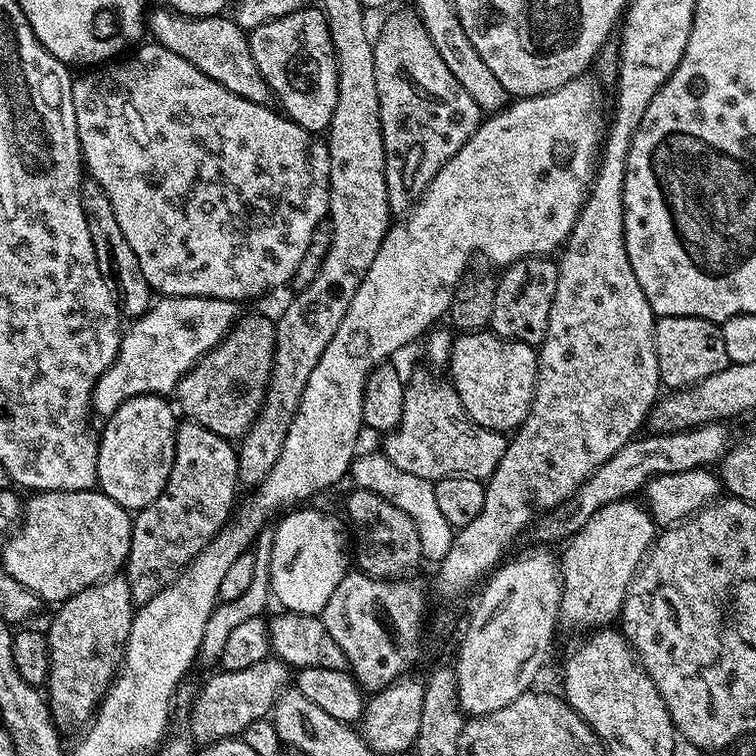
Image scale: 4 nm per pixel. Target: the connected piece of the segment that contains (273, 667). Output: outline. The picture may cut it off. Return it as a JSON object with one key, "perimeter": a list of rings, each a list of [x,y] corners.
{"perimeter":[[[275,658],[254,662],[254,666],[246,666],[246,670],[213,672],[216,673],[201,686],[200,693],[195,693],[190,705],[192,739],[204,746],[214,744],[217,740],[243,737],[246,726],[250,726],[250,722],[265,719],[290,684],[288,665]]]}

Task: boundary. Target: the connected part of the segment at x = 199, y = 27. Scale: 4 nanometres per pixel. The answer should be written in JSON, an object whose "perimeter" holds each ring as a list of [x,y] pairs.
{"perimeter":[[[171,7],[151,9],[146,20],[146,28],[155,43],[166,46],[166,50],[174,50],[178,58],[186,58],[190,66],[198,66],[202,74],[214,78],[226,90],[246,98],[250,102],[271,105],[274,97],[270,86],[262,78],[258,70],[258,62],[254,62],[254,54],[250,54],[248,32],[236,25],[235,19],[227,15],[194,18],[183,16],[172,11]]]}

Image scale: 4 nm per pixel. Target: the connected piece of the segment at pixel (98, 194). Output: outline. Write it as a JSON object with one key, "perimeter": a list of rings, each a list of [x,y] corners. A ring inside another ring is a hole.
{"perimeter":[[[88,178],[81,184],[80,193],[86,214],[86,226],[90,230],[90,238],[94,242],[96,257],[101,262],[106,262],[110,269],[117,305],[125,317],[138,317],[148,311],[153,303],[152,287],[146,282],[146,278],[142,278],[138,258],[134,258],[134,250],[130,250],[130,242],[126,242],[126,234],[122,234],[122,230],[118,226],[118,218],[114,218],[114,206],[110,206],[110,198],[106,198],[102,186],[98,186],[96,180]],[[110,267],[112,267],[112,272]],[[114,279],[116,279],[116,284]]]}

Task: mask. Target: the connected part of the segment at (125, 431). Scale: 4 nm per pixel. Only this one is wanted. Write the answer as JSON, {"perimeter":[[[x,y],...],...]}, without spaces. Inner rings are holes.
{"perimeter":[[[142,394],[122,402],[114,414],[103,421],[104,433],[98,436],[99,491],[104,492],[118,506],[139,510],[150,506],[166,486],[176,457],[176,429],[178,412],[162,396]]]}

